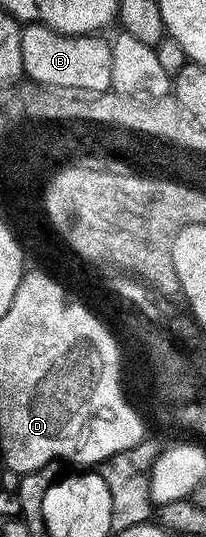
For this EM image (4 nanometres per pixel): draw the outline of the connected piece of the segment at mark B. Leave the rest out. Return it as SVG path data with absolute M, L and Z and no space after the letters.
M25 24L21 28L21 51L23 52L24 77L39 84L51 84L56 87L79 88L83 93L99 94L110 89L112 48L97 34L61 34L50 26Z

